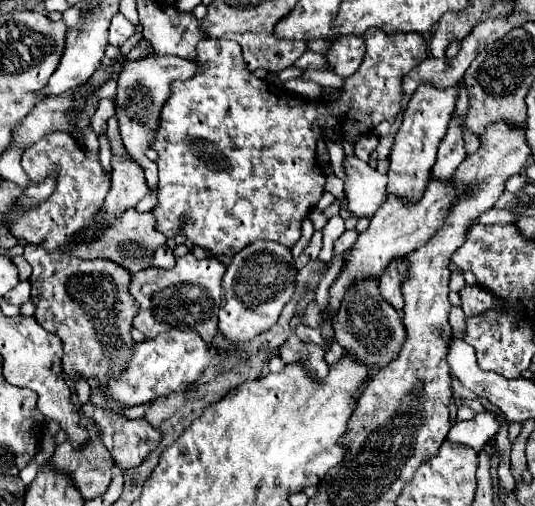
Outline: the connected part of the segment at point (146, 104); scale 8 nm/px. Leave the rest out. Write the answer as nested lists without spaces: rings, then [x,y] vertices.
[[[151,53],[141,61],[127,63],[123,73],[119,75],[115,103],[117,103],[121,141],[137,163],[145,159],[145,151],[149,149],[153,133],[159,127],[159,111],[167,101],[167,97],[171,95],[171,81],[191,79],[195,73],[199,73],[199,65],[195,61],[187,61],[181,57],[159,57]]]

